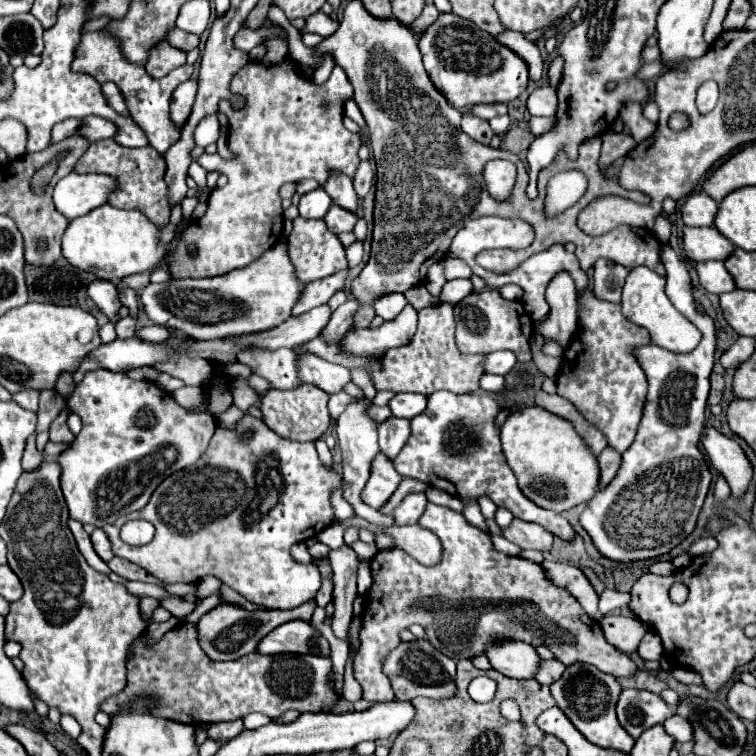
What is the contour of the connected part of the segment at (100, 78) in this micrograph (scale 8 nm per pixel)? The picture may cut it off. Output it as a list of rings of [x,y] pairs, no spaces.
[[[94,31],[94,33],[85,33],[82,35],[75,51],[72,70],[88,73],[98,83],[104,83],[104,81],[116,83],[118,89],[120,89],[120,93],[124,95],[124,101],[126,101],[126,107],[128,107],[130,115],[144,129],[150,145],[156,151],[160,151],[162,155],[180,137],[180,129],[170,119],[170,97],[172,97],[174,89],[182,81],[188,81],[192,77],[192,65],[182,65],[182,67],[178,67],[178,73],[170,73],[170,75],[166,75],[162,79],[152,79],[146,73],[144,67],[136,67],[136,65],[128,63],[120,55],[120,47],[118,47],[116,39],[112,39],[112,35],[108,35],[104,31]]]

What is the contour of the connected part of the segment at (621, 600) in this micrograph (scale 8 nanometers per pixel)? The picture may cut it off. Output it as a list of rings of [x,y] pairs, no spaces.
[[[604,589],[604,593],[600,595],[600,611],[606,615],[612,609],[618,607],[628,607],[630,603],[630,593],[620,593],[614,589]]]

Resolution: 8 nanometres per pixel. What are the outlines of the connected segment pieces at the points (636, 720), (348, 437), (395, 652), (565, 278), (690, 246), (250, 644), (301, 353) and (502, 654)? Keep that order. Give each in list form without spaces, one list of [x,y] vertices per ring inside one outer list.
[[[622,689],[616,703],[616,713],[620,725],[634,739],[638,739],[642,731],[650,729],[652,725],[664,723],[672,715],[672,709],[662,701],[662,697],[650,691]]]
[[[362,397],[362,399],[354,399],[346,411],[336,419],[336,429],[338,429],[338,441],[340,441],[340,447],[342,447],[342,465],[344,465],[344,475],[342,475],[342,489],[344,489],[344,499],[354,507],[354,515],[362,517],[370,523],[384,527],[387,531],[394,524],[392,515],[382,515],[378,511],[368,507],[361,499],[361,492],[368,481],[368,471],[370,471],[370,465],[372,465],[372,459],[376,457],[376,453],[380,451],[378,449],[378,423],[366,413],[368,405],[372,401]]]
[[[414,639],[410,643],[400,643],[392,649],[386,659],[382,661],[382,669],[392,683],[396,699],[414,699],[418,695],[430,699],[448,699],[454,695],[454,675],[456,675],[456,661],[436,651],[426,639]]]
[[[568,271],[556,273],[554,279],[548,283],[546,301],[550,305],[550,313],[548,319],[538,327],[538,331],[544,335],[546,341],[556,339],[566,349],[578,329],[576,285]]]
[[[684,227],[684,251],[692,261],[726,261],[734,249],[716,227]]]
[[[310,599],[308,603],[290,609],[290,611],[268,611],[268,609],[260,609],[260,611],[246,611],[244,607],[238,607],[234,603],[220,603],[216,605],[212,611],[208,611],[200,621],[198,621],[198,635],[200,635],[200,647],[204,647],[206,655],[214,661],[232,661],[232,659],[240,659],[252,651],[256,651],[258,643],[278,625],[294,621],[294,619],[302,619],[302,621],[310,621],[312,613],[316,609],[316,601]]]
[[[296,345],[292,351],[298,357],[296,367],[298,367],[300,383],[312,383],[332,395],[342,391],[342,387],[350,381],[350,371],[346,367],[320,359],[318,355],[306,351],[304,345]]]
[[[492,643],[486,657],[496,671],[514,679],[534,679],[542,661],[536,649],[526,643]]]

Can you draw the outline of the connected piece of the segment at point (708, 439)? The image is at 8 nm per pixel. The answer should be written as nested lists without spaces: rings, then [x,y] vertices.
[[[706,425],[702,433],[702,445],[708,453],[710,463],[716,467],[720,475],[726,477],[732,495],[740,497],[752,479],[752,467],[736,441],[722,435],[716,427]]]

